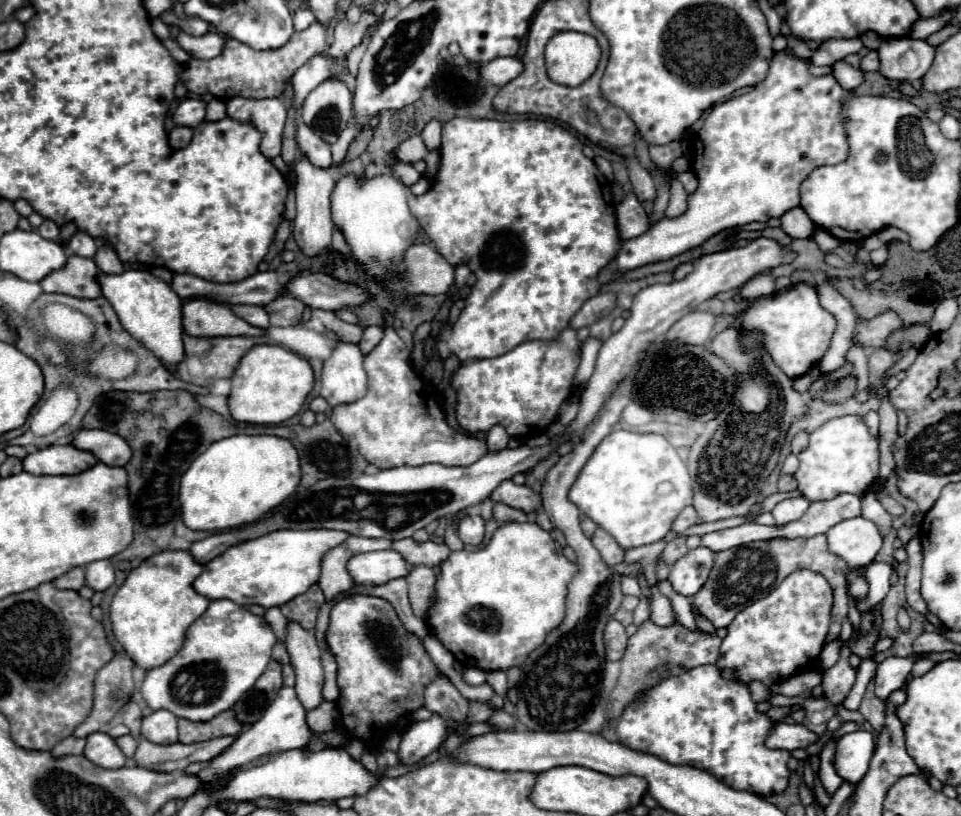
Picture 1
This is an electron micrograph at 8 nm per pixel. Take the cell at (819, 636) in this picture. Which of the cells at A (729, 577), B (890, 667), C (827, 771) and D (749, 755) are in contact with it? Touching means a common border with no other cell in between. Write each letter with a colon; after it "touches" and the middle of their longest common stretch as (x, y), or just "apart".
A: touches (780, 584)
B: apart
C: apart
D: touches (740, 683)

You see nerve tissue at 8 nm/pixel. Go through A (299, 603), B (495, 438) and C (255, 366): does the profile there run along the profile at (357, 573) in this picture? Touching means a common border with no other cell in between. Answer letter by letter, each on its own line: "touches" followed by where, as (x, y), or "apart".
A: apart
B: apart
C: apart

